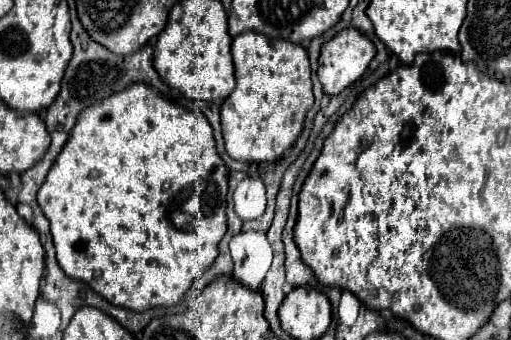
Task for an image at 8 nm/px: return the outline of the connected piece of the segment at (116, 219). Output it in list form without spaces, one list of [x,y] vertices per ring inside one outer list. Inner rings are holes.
[[[135,83],[135,85],[127,87],[127,91],[121,91],[119,95],[111,95],[111,97],[103,99],[103,103],[97,103],[95,107],[87,107],[87,111],[83,111],[83,115],[79,115],[79,123],[77,123],[71,139],[67,139],[67,143],[63,145],[63,151],[59,153],[59,159],[51,167],[43,187],[39,189],[37,201],[43,209],[45,217],[51,223],[51,235],[53,235],[53,243],[55,243],[55,251],[57,251],[57,261],[63,267],[63,271],[73,279],[85,281],[93,291],[103,295],[113,305],[127,307],[133,311],[147,311],[151,307],[175,305],[187,293],[187,289],[195,283],[195,279],[205,269],[209,269],[213,265],[213,261],[217,259],[217,255],[219,255],[217,245],[227,231],[227,215],[225,215],[227,175],[229,175],[227,167],[221,161],[221,157],[217,155],[213,129],[211,129],[207,117],[199,109],[187,111],[182,106],[163,99],[157,91],[151,91],[151,87],[143,87],[141,83]],[[191,197],[209,197],[209,215],[199,215],[197,223],[179,229],[171,221],[171,211],[173,209],[193,209],[187,203]]]

